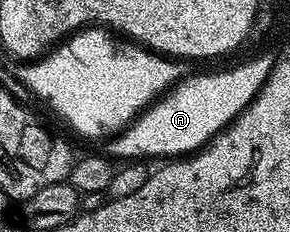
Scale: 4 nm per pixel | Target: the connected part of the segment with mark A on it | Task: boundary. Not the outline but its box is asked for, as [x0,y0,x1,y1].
[108,53,272,161]

